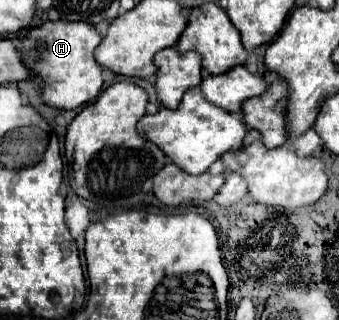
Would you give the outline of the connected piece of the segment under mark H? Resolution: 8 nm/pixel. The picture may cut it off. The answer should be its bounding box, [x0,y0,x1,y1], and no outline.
[21,22,105,110]

